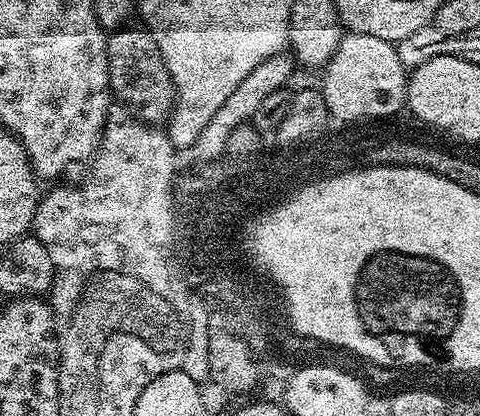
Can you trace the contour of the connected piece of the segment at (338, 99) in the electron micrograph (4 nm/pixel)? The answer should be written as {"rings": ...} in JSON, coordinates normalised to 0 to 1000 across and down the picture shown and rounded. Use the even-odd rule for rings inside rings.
{"rings":[[[727,77],[713,84],[698,130],[673,166],[677,195],[665,202],[671,226],[681,236],[685,276],[702,288],[794,288],[819,279],[848,250],[848,166],[831,149],[831,130],[821,99],[773,91],[773,82]]]}

